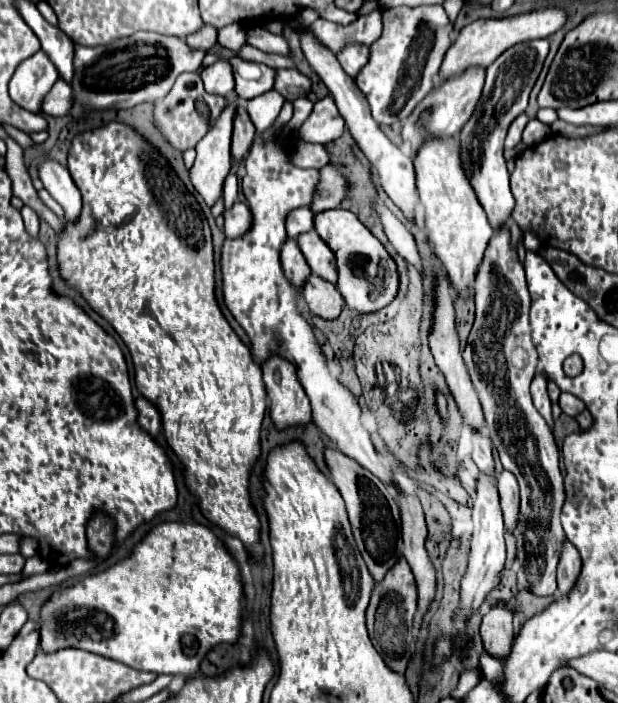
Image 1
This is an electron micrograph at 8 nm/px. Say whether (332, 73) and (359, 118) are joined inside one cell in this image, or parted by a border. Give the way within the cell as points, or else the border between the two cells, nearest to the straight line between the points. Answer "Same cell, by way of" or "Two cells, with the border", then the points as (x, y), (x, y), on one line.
Same cell, by way of (357, 113)

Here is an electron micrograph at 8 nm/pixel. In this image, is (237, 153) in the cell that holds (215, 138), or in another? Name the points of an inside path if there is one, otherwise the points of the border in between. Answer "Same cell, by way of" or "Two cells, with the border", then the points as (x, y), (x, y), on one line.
Two cells, with the border (232, 159), (231, 140), (233, 122), (236, 103), (239, 100)

